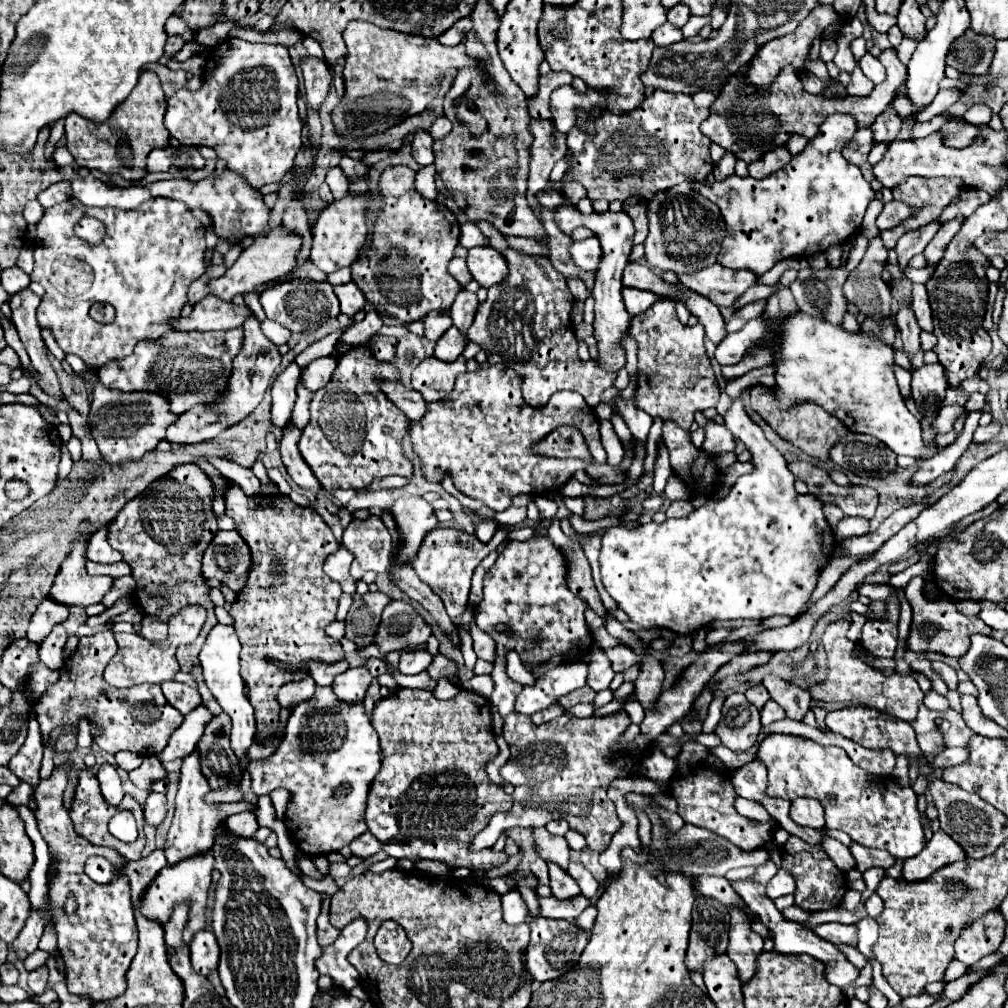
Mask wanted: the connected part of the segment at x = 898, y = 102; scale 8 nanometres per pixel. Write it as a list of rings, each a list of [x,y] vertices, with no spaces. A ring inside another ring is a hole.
[[[902,95],[894,97],[893,106],[897,108],[897,114],[901,114],[903,118],[905,118],[905,116],[911,116],[911,114],[918,110],[917,106],[913,104],[911,100]]]

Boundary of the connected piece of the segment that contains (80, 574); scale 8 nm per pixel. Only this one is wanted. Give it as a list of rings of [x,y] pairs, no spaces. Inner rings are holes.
[[[81,520],[69,556],[61,562],[61,568],[53,580],[49,596],[67,606],[91,606],[103,600],[113,588],[113,578],[107,575],[90,576],[85,570],[87,544],[89,544],[89,520]]]

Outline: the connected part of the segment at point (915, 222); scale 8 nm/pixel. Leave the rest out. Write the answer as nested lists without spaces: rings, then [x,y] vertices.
[[[913,176],[909,180],[905,180],[903,184],[899,184],[897,188],[893,188],[893,200],[899,200],[907,206],[911,206],[913,210],[913,216],[903,220],[899,226],[895,228],[889,228],[889,230],[881,230],[881,240],[887,248],[895,248],[897,240],[901,234],[905,234],[907,230],[915,230],[915,228],[921,228],[925,224],[929,224],[931,220],[937,220],[941,216],[941,212],[945,210],[945,206],[959,196],[959,192],[965,188],[963,180],[959,178],[919,178],[919,176]]]

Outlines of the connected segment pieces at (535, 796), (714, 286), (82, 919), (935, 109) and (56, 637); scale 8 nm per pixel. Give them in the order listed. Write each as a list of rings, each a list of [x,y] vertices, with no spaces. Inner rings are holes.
[[[513,712],[513,716],[507,716],[503,736],[511,748],[511,758],[501,768],[501,776],[515,786],[513,808],[505,814],[493,816],[489,826],[477,834],[473,848],[479,850],[493,846],[501,832],[507,828],[543,828],[547,822],[563,818],[571,828],[579,830],[585,836],[589,850],[603,852],[621,826],[615,814],[615,804],[607,800],[605,790],[617,776],[619,768],[623,768],[623,764],[637,764],[639,760],[633,760],[633,756],[637,758],[637,750],[643,752],[649,746],[643,736],[637,736],[631,744],[625,746],[625,752],[629,752],[631,760],[619,764],[615,762],[613,746],[617,748],[617,738],[627,730],[629,724],[631,720],[625,712],[583,720],[563,714],[561,718],[545,722],[541,726],[535,726],[529,716],[517,716],[517,712]]]
[[[713,264],[693,276],[679,276],[681,284],[709,298],[717,306],[733,306],[747,288],[759,282],[759,276],[751,270],[731,270],[721,264]]]
[[[65,762],[53,768],[51,778],[39,782],[33,798],[35,798],[35,818],[39,824],[39,832],[45,838],[49,852],[57,860],[57,868],[51,876],[51,912],[55,920],[55,930],[59,936],[59,952],[67,964],[67,990],[75,996],[85,996],[95,1002],[105,1002],[121,996],[127,988],[127,970],[137,952],[137,928],[133,918],[133,900],[129,880],[125,876],[117,876],[109,884],[93,882],[83,866],[89,856],[103,856],[111,864],[121,864],[125,858],[115,848],[95,846],[81,838],[71,824],[69,812],[63,806],[63,792],[69,782],[69,772],[73,762]],[[69,896],[75,896],[77,910],[73,914],[65,914],[63,906]]]
[[[940,89],[932,103],[921,112],[921,123],[929,121],[933,116],[940,115],[961,97],[962,91]]]
[[[57,624],[53,628],[53,632],[41,642],[41,662],[51,668],[51,670],[59,670],[63,666],[63,654],[61,654],[61,648],[63,648],[63,642],[67,638],[67,632],[61,624]]]

